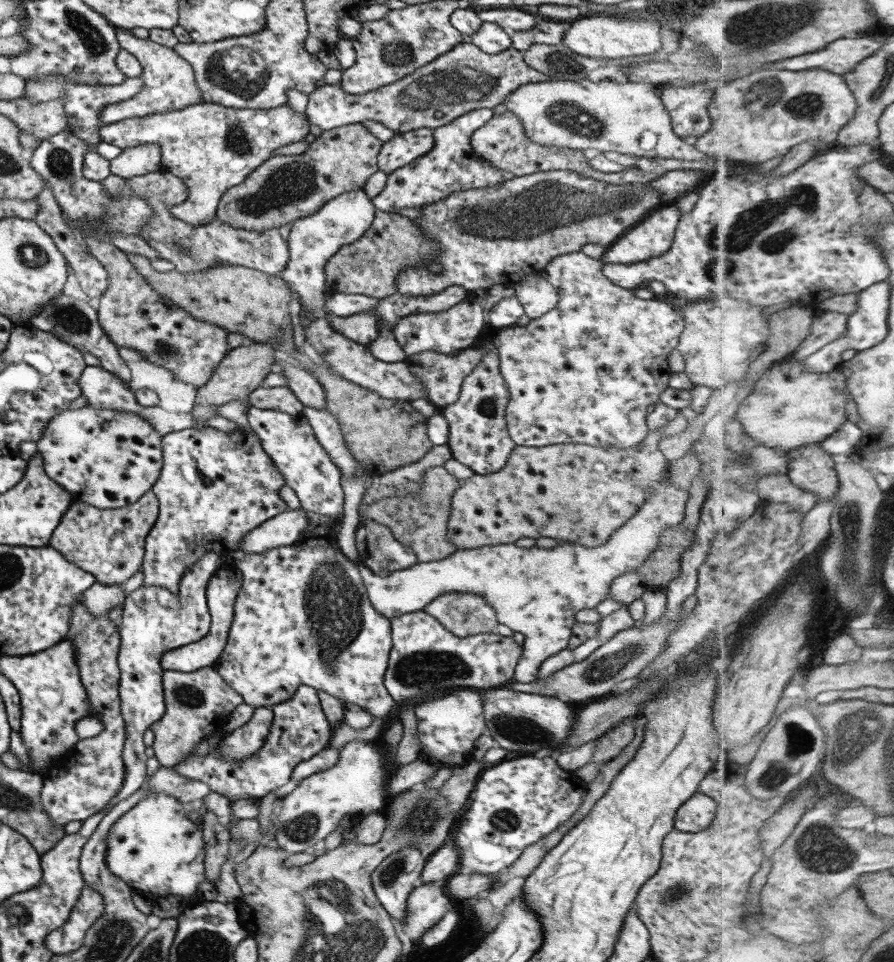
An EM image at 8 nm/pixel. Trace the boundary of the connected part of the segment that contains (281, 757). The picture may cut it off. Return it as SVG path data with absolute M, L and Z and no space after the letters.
M301 684L290 700L272 706L274 720L266 743L258 752L245 760L225 760L219 751L221 740L203 756L190 755L175 765L185 777L206 783L212 791L223 794L232 802L240 799L260 799L270 791L276 791L291 780L294 767L312 758L329 746L333 738L331 724L322 710L317 690Z

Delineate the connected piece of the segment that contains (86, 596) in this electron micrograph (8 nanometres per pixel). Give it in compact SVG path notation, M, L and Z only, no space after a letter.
M95 582L85 590L80 602L93 614L93 617L97 617L110 611L116 605L124 605L126 598L120 585L103 585Z

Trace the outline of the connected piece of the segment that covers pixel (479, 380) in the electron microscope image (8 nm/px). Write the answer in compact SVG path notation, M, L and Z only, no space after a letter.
M495 336L485 339L480 346L483 352L481 364L464 379L458 400L454 404L448 404L439 409L449 426L449 439L447 445L450 447L452 456L461 464L469 467L475 474L488 475L504 468L510 453L517 444L512 440L507 429L506 407L511 401L510 389L507 387L503 374L500 370L499 343Z

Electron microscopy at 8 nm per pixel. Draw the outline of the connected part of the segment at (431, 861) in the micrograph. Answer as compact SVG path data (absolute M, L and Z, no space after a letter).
M449 838L430 856L423 866L419 883L444 882L454 875L459 867L459 850Z

